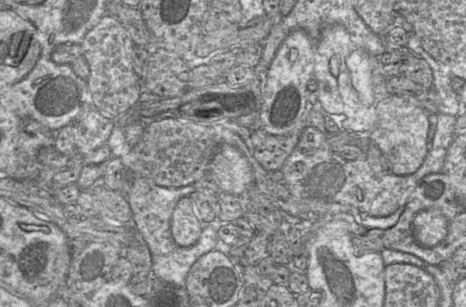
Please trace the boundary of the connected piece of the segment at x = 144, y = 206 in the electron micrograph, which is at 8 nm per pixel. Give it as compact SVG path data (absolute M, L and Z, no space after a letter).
M133 176L128 183L128 193L125 194L132 211L131 226L134 227L139 238L144 242L152 259L153 278L157 278L178 287L185 288L186 277L192 265L204 254L215 250L218 236L217 230L222 223L216 217L212 222L203 224L203 229L198 241L191 247L178 246L171 234L170 221L176 204L182 197L189 196L196 191L192 185L179 188L162 187L151 179L141 176Z

